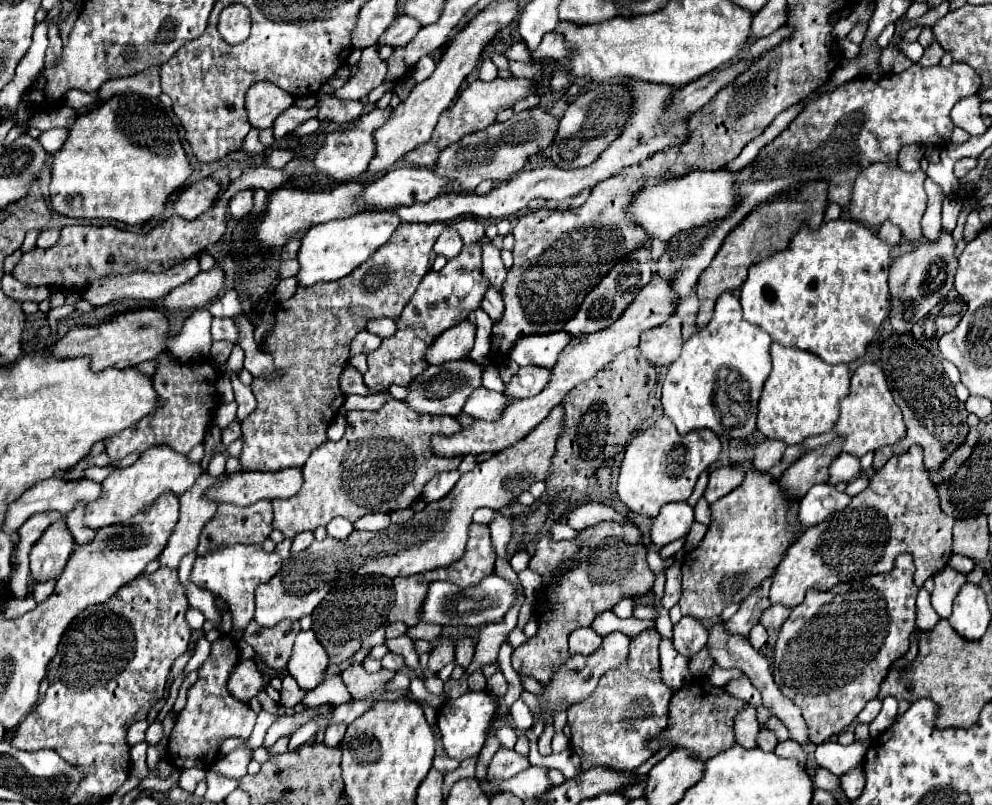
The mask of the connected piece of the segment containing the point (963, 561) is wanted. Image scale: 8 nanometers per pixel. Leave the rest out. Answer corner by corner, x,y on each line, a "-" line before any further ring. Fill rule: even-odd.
953,554
949,566
951,566
953,570
957,570
957,572
963,572
963,574
969,574
969,572
973,570
973,562
971,562
971,558
961,556
961,554

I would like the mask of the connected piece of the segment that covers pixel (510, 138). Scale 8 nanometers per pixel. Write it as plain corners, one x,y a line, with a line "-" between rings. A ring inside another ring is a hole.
541,108
513,114
503,124
491,124
485,130
467,134
459,142
447,146
447,150
443,150
443,154
439,156
435,170
439,170
439,174
443,174
447,182
451,182
451,186
461,188
461,192
473,192
475,186
487,178
497,182
511,180
519,170
523,170
525,162
531,156
543,154
551,146
557,128
559,120

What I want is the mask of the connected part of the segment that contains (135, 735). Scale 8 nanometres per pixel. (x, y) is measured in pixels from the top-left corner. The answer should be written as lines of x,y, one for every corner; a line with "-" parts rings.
141,720
141,722
133,722
127,730
127,744
129,746
135,746
139,742
145,742
145,732
149,728
149,722
147,720

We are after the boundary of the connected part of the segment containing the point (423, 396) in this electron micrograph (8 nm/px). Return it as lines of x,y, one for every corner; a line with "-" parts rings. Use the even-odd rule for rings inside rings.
465,358
447,362
447,364
439,364
439,366
429,366
425,370
425,374
421,374
419,378
415,378
415,382
411,382
407,402
419,414
457,416
463,410
463,404
471,396
471,392
481,388
483,372
485,372
485,366
481,366
473,360
465,360

